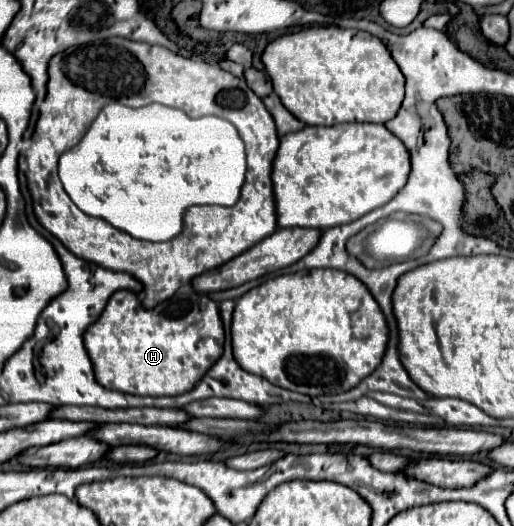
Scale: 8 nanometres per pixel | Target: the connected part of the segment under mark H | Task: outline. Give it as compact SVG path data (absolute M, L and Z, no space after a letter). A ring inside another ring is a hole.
M118 290L116 294L112 294L108 298L108 304L106 304L104 312L100 314L98 322L90 324L90 328L84 332L84 348L86 348L86 352L88 352L90 360L92 360L94 376L98 380L98 384L104 386L104 388L110 388L110 390L116 390L116 388L150 388L150 390L130 390L130 394L148 392L148 396L178 396L178 394L184 394L184 392L192 390L194 384L208 372L208 368L222 356L222 344L224 344L224 328L222 328L222 320L220 320L216 302L212 302L206 294L198 294L198 292L184 294L184 290L180 290L178 294L174 294L172 298L168 298L166 302L160 302L154 308L142 308L142 304L140 304L140 300L136 298L134 292L130 292L130 290Z

